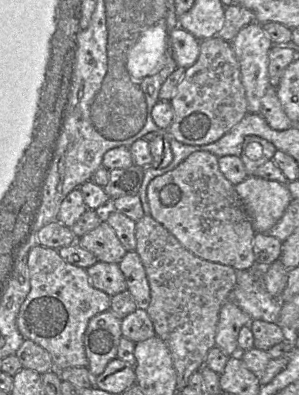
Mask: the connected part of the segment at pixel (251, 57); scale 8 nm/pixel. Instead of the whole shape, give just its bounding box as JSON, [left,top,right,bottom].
[231,21,273,114]

